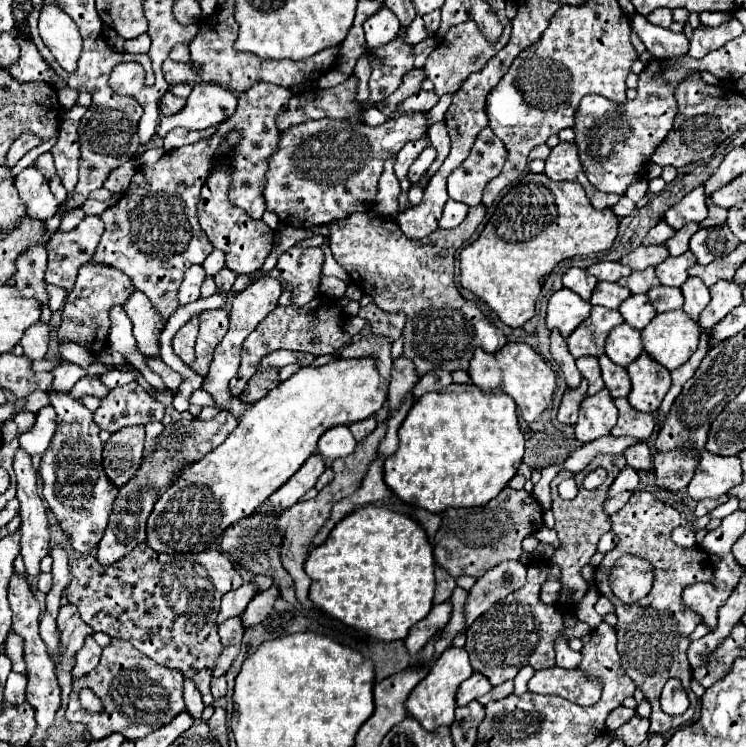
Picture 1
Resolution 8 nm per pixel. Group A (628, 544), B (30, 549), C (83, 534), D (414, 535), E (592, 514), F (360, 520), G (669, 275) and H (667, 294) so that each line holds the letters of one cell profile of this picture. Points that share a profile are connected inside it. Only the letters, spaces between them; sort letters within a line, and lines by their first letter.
A
B
C
D F
E
G
H

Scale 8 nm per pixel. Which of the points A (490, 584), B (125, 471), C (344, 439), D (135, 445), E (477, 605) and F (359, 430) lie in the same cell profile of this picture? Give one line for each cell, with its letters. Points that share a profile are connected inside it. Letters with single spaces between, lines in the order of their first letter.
A E
B D
C
F

